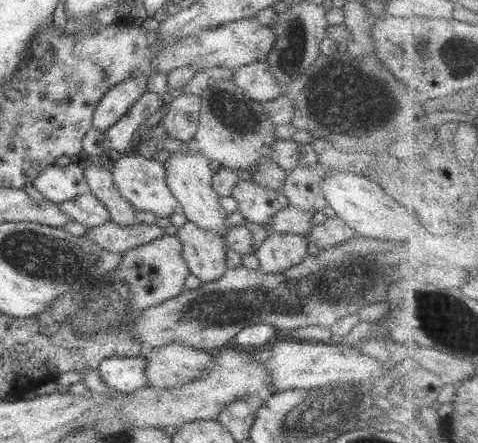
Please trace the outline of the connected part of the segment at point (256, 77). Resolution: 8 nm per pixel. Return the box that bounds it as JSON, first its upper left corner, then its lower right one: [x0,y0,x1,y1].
[231,61,284,102]

